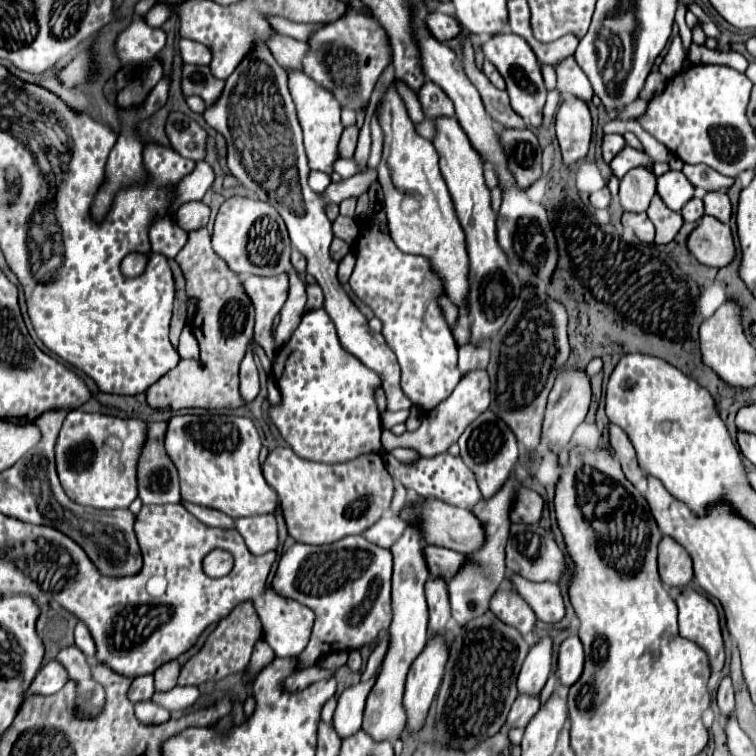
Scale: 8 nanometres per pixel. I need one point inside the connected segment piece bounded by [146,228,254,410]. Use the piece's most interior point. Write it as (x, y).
(223, 323)

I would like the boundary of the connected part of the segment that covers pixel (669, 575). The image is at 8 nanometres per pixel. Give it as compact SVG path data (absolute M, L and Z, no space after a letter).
M664 536L658 546L658 566L660 578L670 588L686 588L694 578L694 568L690 562L690 554L672 542L670 536Z

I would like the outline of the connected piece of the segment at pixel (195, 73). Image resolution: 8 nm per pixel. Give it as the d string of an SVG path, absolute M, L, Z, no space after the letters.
M182 66L182 92L184 96L200 96L206 106L212 106L212 102L218 100L218 94L224 88L224 80L218 80L212 76L208 66Z

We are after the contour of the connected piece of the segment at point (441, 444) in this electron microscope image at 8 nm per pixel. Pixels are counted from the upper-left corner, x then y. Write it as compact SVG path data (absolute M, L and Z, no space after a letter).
M486 368L470 370L462 376L462 380L458 382L458 386L454 388L454 392L450 394L448 400L444 400L436 410L432 410L424 416L424 420L416 432L404 432L402 436L396 436L390 430L384 430L382 432L382 444L388 452L392 448L402 446L402 448L416 450L420 456L442 454L450 448L450 444L454 444L460 438L462 430L466 430L466 426L470 422L474 422L484 410L488 410L488 404L490 404L490 378L486 374Z

